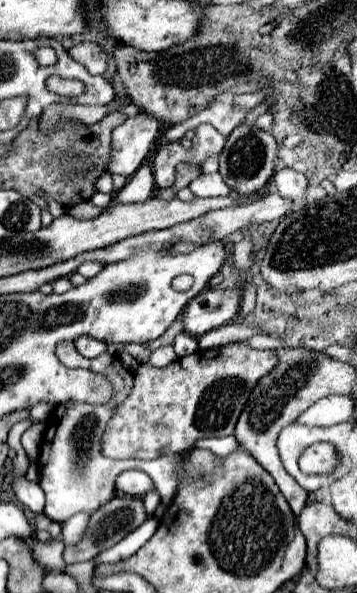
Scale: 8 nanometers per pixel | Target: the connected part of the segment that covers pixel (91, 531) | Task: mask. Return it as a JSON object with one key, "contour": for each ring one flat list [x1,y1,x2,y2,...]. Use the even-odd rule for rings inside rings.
{"contour":[[113,496,111,502,107,502,103,508,95,510,95,514,91,514,83,538,81,538,77,544,73,544,73,546,65,546,63,560,65,560,67,564,93,560,99,552,103,552,103,550,115,546,115,542,123,540,129,532,133,532,133,530,135,530,137,526,141,526,145,520,147,520,147,514,145,514,145,508,143,508,143,502,141,502,141,500,137,500,137,498,127,498,127,496,123,496,123,498]]}

